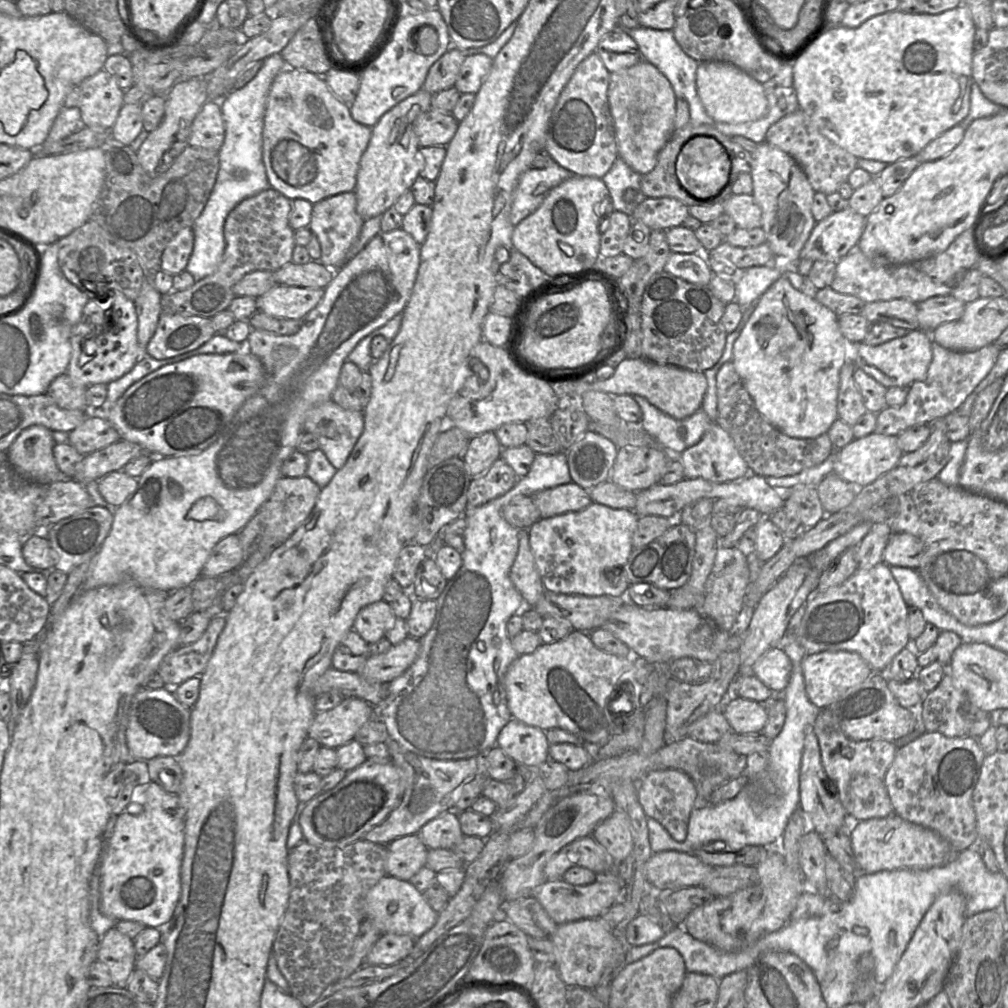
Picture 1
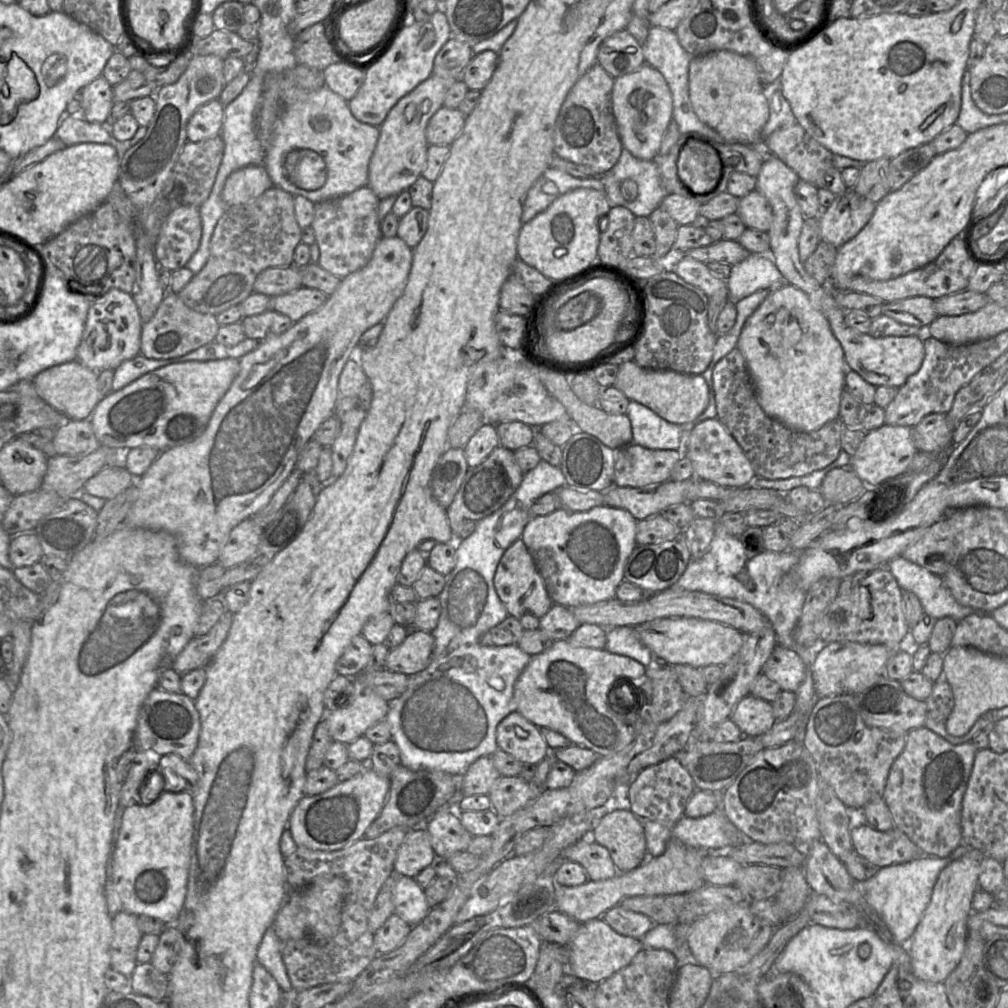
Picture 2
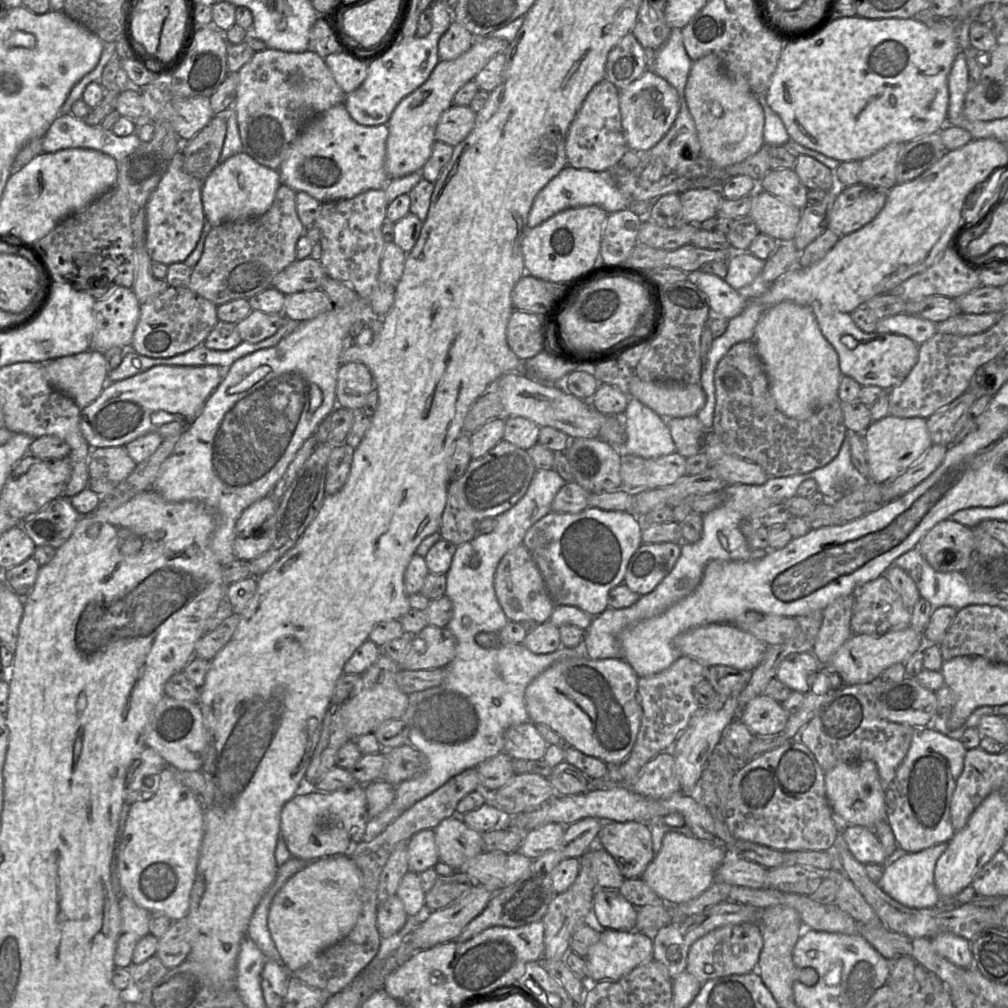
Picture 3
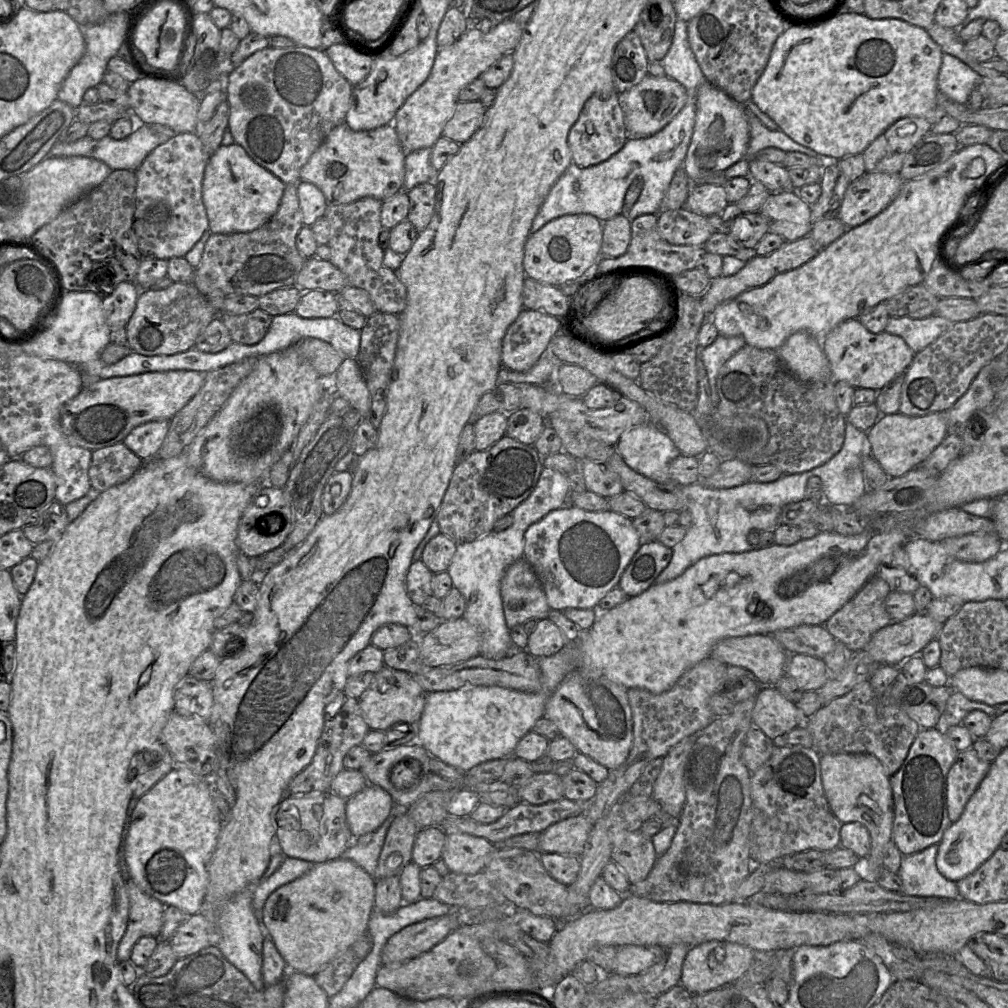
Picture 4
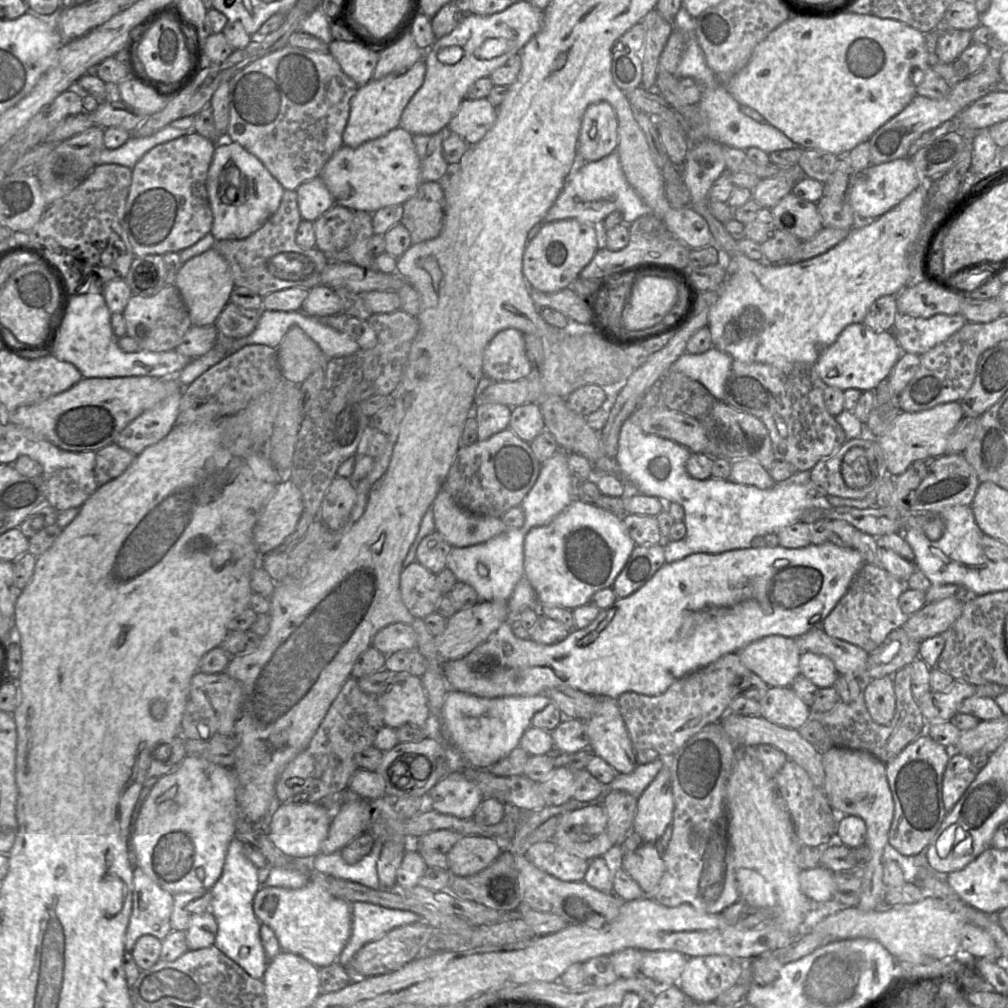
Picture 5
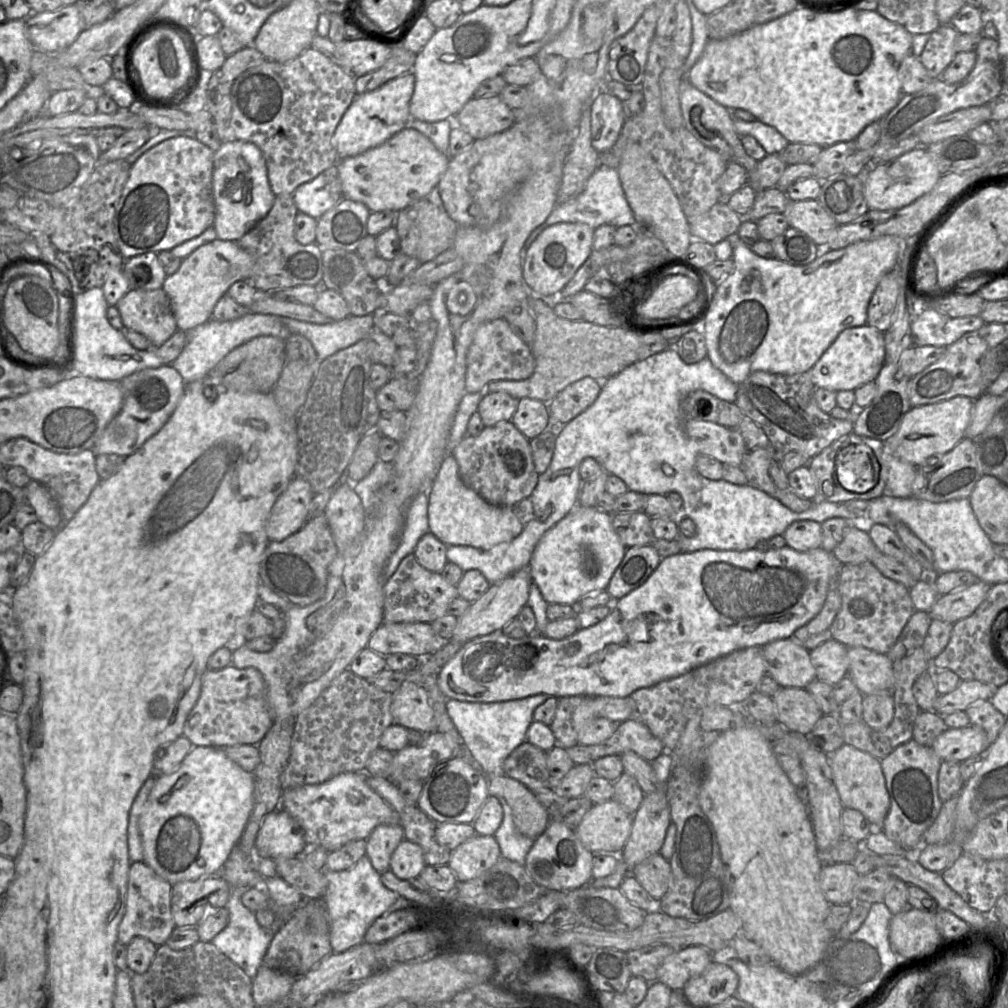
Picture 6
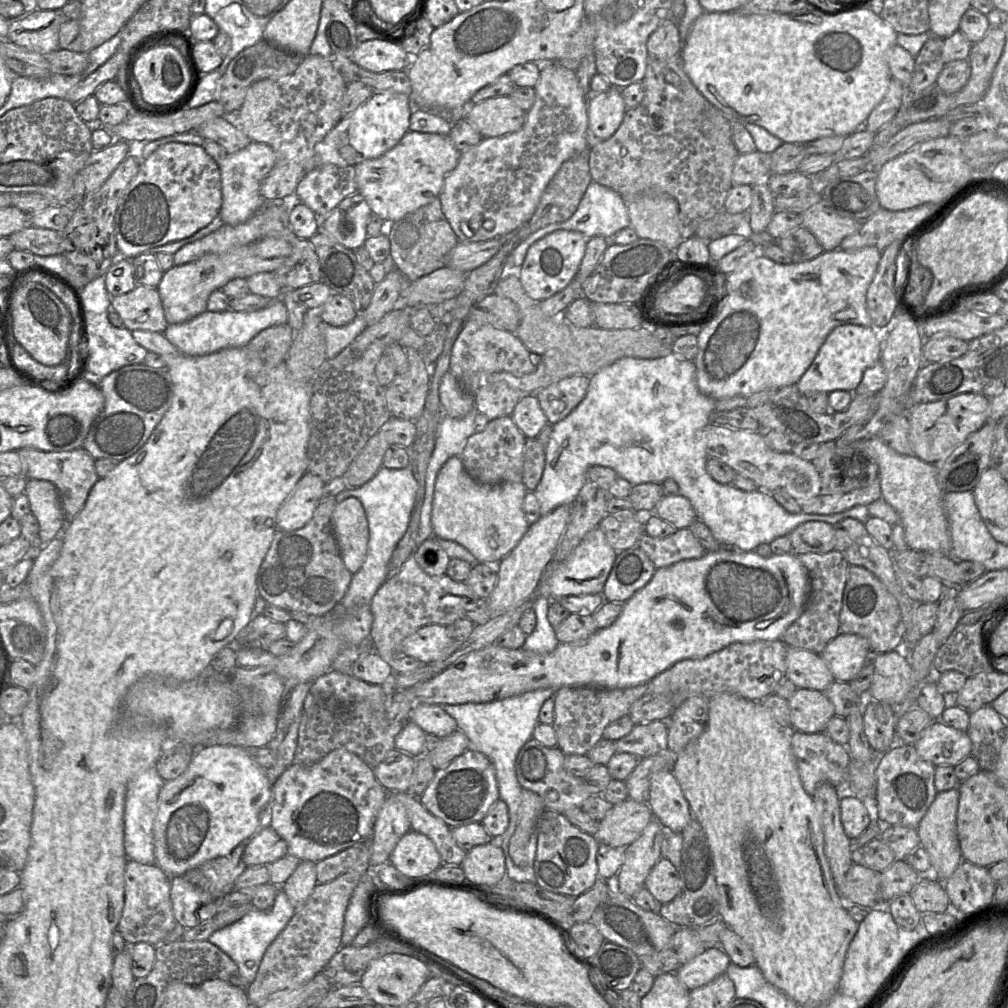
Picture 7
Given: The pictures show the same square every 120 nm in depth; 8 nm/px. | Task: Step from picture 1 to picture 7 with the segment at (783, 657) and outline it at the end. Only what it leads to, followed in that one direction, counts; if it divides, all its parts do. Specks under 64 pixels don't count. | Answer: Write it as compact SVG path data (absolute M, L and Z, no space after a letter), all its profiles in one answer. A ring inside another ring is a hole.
M838 634L820 656L836 681L849 682L871 660L871 648L867 639L862 636Z

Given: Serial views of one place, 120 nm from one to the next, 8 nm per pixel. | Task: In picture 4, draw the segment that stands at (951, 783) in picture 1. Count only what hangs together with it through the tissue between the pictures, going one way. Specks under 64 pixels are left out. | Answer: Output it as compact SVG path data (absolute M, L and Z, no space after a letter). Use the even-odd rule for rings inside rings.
M937 728L921 729L900 769L890 776L893 792L894 820L892 840L903 856L939 844L951 822L947 811L947 775L958 751Z

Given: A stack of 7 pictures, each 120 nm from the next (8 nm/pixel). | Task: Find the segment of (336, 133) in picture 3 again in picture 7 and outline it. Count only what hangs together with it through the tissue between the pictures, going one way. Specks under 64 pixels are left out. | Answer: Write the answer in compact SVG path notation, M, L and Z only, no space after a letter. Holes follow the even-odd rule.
M409 130L397 145L382 156L355 165L357 193L366 199L373 215L389 224L393 223L439 197L445 177L454 170L460 157L461 152L456 149L450 136Z

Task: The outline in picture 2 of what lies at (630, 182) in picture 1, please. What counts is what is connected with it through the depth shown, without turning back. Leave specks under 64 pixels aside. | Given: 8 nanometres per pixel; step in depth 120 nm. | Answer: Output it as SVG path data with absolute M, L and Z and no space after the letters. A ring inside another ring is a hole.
M625 148L617 164L600 179L611 208L625 207L636 217L649 217L668 195L656 162L638 159ZM624 180L633 180L638 184L638 196L632 202L622 196L620 187Z

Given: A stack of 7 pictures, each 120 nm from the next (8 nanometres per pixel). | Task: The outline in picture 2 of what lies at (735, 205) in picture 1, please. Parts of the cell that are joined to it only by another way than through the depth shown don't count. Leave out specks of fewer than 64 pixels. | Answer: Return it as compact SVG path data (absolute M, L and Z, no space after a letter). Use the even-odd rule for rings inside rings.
M757 190L742 197L736 212L746 228L768 232L772 225L773 214L767 199Z

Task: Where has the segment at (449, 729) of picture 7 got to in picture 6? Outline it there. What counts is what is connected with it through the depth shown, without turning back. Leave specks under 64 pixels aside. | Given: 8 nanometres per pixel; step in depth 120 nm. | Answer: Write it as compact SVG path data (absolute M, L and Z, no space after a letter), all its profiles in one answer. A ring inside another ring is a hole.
M411 680L402 683L392 694L390 711L394 724L426 734L437 730L434 711L426 690Z

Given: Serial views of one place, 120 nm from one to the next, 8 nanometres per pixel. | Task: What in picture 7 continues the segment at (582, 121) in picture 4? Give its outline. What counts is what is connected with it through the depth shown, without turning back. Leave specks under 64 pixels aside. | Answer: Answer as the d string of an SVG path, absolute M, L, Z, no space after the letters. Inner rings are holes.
M623 88L588 96L588 128L596 140L609 139L623 122L627 108L619 89Z

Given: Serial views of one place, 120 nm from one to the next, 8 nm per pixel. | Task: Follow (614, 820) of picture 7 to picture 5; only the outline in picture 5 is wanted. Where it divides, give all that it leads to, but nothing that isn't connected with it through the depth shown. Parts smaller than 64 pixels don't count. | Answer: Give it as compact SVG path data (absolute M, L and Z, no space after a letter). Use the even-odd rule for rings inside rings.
M602 804L562 814L552 841L588 861L606 855L614 847L607 833L607 815Z

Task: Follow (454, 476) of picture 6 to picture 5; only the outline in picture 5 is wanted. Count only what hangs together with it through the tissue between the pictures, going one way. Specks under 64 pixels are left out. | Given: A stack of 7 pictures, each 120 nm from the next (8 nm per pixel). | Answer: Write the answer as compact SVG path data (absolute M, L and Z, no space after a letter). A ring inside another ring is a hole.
M444 487L435 497L431 510L435 531L451 547L481 544L507 531L501 518L474 514L461 508Z

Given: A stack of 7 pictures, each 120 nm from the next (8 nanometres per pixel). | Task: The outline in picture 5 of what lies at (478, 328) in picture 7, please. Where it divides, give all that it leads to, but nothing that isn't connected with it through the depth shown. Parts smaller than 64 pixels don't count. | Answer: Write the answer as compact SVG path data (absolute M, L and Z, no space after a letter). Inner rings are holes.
M514 328L498 332L483 353L484 377L494 381L517 381L532 371L526 350L524 334Z

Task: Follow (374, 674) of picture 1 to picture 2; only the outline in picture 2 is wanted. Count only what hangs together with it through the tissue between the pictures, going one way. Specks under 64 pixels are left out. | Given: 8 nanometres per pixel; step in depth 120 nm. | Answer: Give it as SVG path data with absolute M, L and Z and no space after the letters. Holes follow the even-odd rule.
M410 629L404 641L389 650L385 669L408 676L423 671L430 663L433 649L434 638L430 632Z

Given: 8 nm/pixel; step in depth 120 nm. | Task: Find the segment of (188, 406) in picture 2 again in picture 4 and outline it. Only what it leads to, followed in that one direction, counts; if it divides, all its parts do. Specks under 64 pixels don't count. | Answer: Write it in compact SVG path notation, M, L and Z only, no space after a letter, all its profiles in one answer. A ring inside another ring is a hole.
M169 370L101 379L84 387L63 407L62 432L71 445L91 451L122 442L141 424L170 420L199 391L205 373L207 372Z

